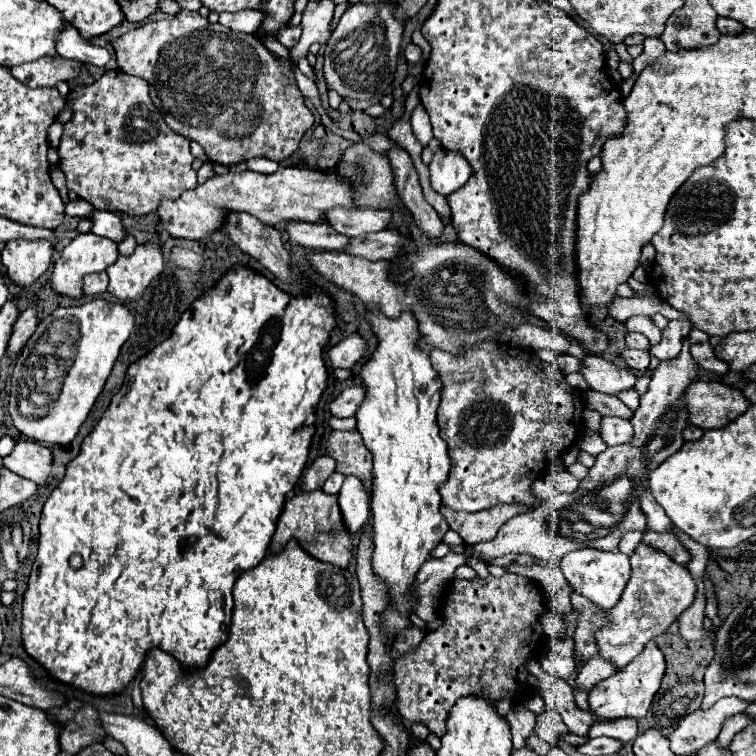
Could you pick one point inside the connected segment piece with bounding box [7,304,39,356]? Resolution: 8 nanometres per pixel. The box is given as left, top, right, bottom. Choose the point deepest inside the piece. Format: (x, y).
(25, 326)

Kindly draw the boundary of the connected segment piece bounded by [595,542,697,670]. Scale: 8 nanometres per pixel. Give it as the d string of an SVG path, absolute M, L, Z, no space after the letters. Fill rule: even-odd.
M643 542L637 544L637 552L631 556L631 568L631 578L621 600L605 612L607 624L595 632L599 654L617 670L627 666L649 640L667 632L671 622L693 604L697 592L695 580L685 566L679 566L665 552L657 552L657 548L649 548Z

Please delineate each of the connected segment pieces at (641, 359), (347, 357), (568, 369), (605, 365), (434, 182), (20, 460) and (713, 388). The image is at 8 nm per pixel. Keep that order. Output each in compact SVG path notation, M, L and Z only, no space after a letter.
M625 348L625 350L621 352L621 360L623 360L629 368L633 368L633 370L637 370L637 372L645 372L647 366L649 366L649 352Z
M355 332L329 350L329 360L333 368L353 368L355 362L359 362L365 352L367 352L367 340Z
M563 354L556 358L554 365L562 374L567 375L578 372L582 367L582 361L568 354Z
M595 354L585 356L585 368L581 370L585 380L593 390L605 392L605 394L619 394L625 390L635 388L639 376L633 370L619 368Z
M443 148L435 152L429 170L431 170L431 186L443 196L449 196L451 192L459 190L471 176L469 162L461 154Z
M21 438L17 440L15 450L3 458L3 466L35 484L45 484L51 474L53 452L45 444Z
M695 382L685 392L689 422L703 428L721 428L741 416L751 402L739 388L717 382Z

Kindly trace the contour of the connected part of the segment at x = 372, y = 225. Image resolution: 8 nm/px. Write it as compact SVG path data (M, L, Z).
M333 208L325 214L325 220L345 236L363 236L371 232L385 230L391 220L393 212L389 210L373 210L373 208L357 208L357 210L347 210L347 208Z

